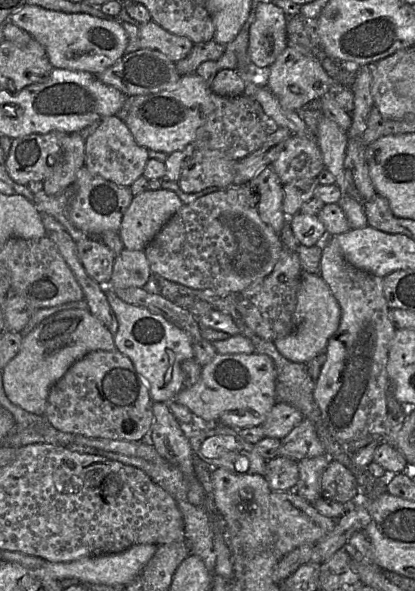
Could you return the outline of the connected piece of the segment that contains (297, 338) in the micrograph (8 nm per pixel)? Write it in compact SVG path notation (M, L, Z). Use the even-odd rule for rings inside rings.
M302 272L293 314L293 330L274 341L277 350L286 359L295 363L306 363L324 353L329 339L337 331L341 319L341 308L327 283L319 274Z

